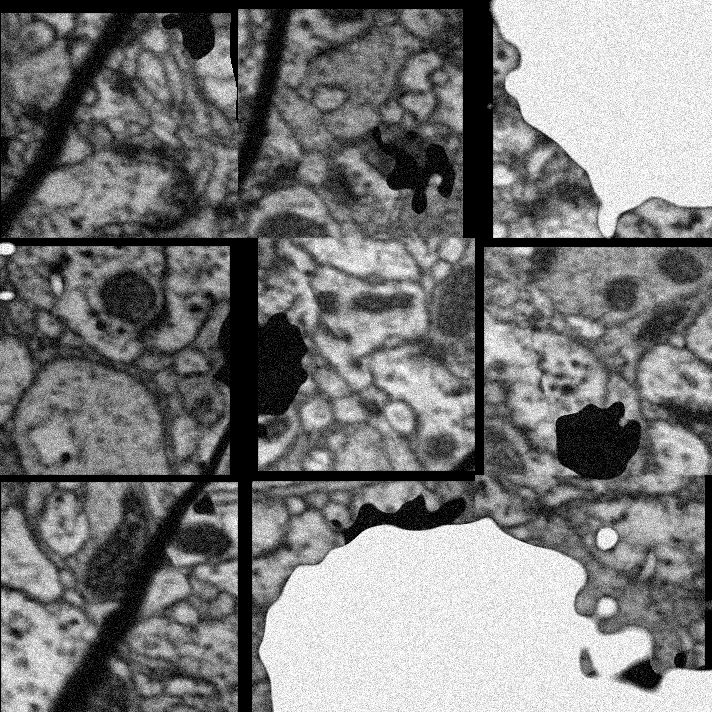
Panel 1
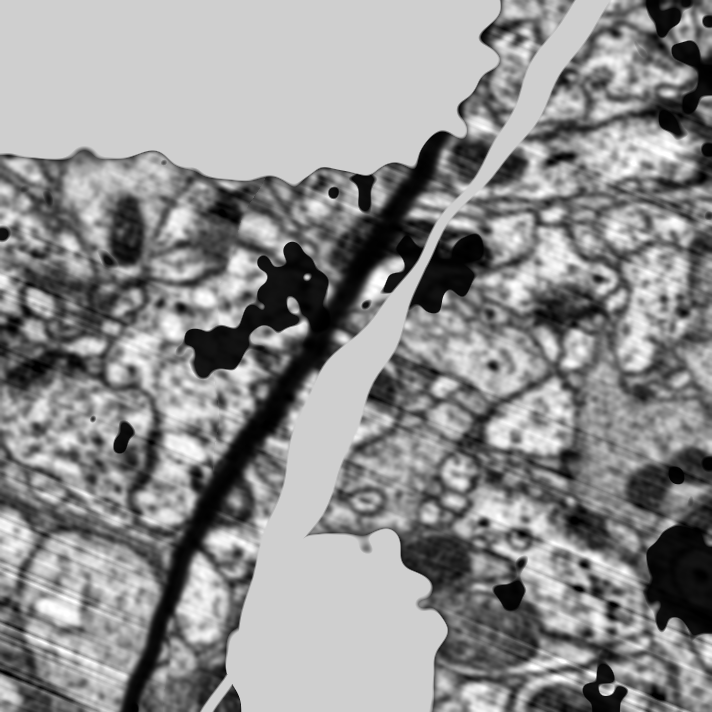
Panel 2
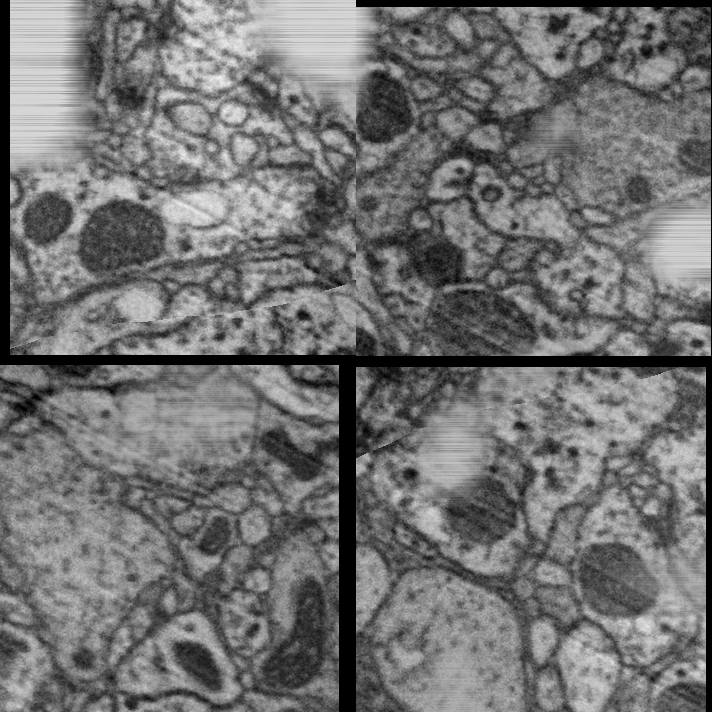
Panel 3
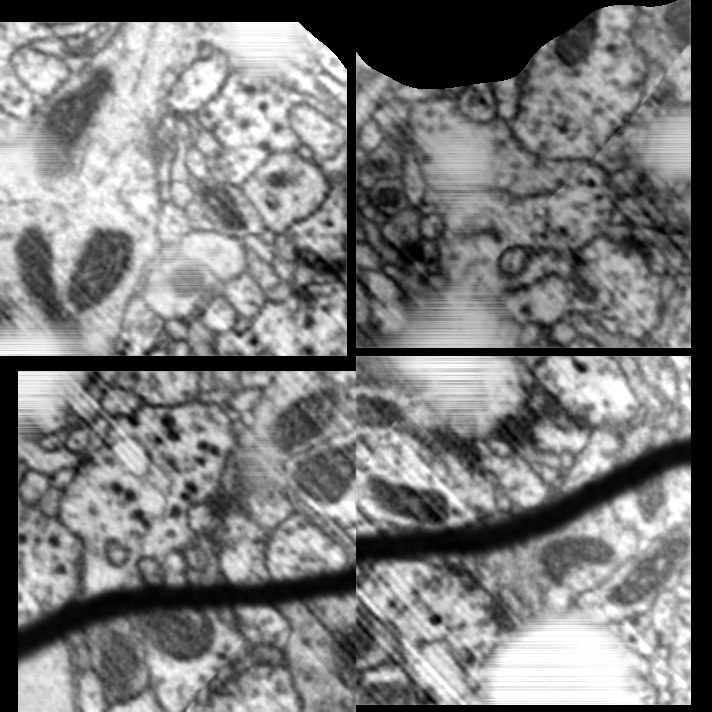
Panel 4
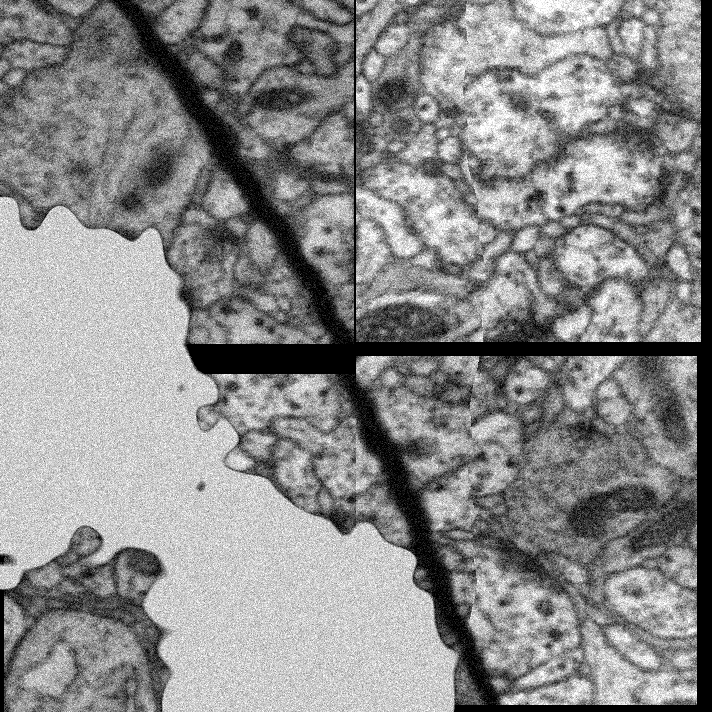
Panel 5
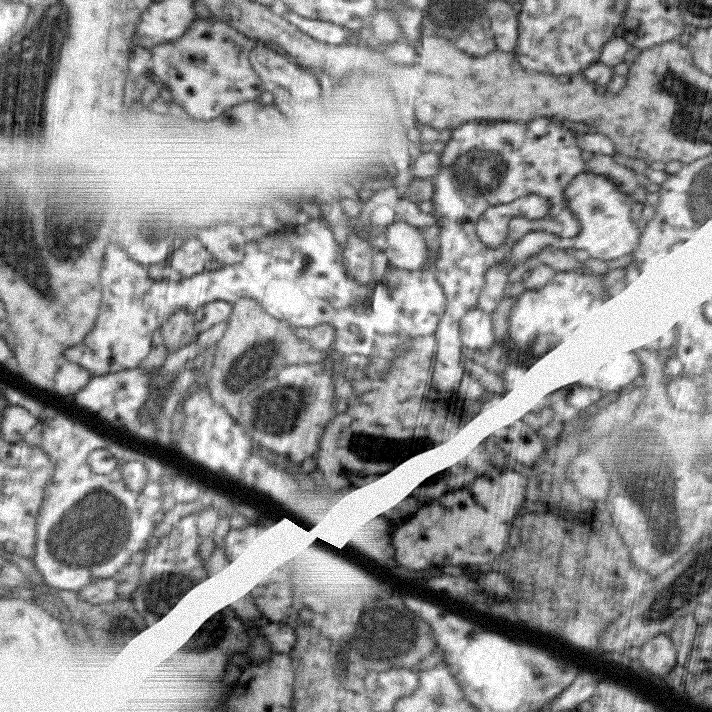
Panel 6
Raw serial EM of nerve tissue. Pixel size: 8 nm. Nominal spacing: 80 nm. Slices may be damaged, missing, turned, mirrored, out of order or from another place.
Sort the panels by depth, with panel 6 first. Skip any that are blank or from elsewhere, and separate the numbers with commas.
6, 4, 5, 2, 1, 3

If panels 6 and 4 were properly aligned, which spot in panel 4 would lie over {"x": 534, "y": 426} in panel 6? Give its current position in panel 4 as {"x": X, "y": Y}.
{"x": 539, "y": 463}

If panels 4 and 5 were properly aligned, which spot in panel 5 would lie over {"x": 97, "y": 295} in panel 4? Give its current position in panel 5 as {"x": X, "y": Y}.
{"x": 146, "y": 202}

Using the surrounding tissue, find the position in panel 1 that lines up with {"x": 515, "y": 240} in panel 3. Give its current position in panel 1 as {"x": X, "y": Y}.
{"x": 505, "y": 372}

